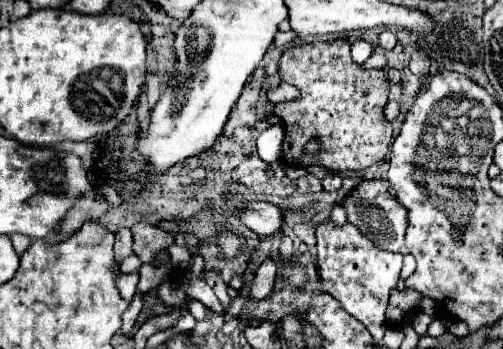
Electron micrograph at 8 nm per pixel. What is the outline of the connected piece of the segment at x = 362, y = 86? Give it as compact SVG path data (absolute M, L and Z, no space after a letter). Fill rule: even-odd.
M337 39L331 43L309 43L301 47L291 47L283 53L279 63L279 73L285 83L295 85L301 95L295 101L285 101L275 105L275 113L285 121L285 143L283 143L283 161L287 165L325 165L333 171L363 171L385 159L393 129L385 119L383 107L389 99L389 81L383 71L363 71L353 63L349 55L347 39ZM317 137L321 141L321 153L311 159L303 159L303 147L309 139Z

